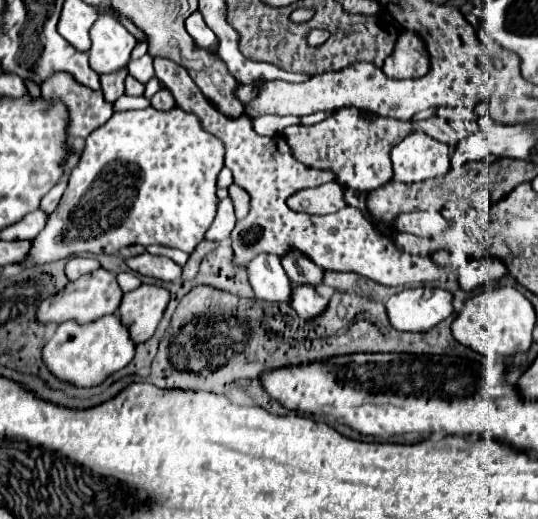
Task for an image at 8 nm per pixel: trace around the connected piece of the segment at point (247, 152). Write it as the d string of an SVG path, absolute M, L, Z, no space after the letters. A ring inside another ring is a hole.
M155 59L155 77L167 87L171 89L177 105L181 109L187 109L195 115L199 115L199 119L203 121L203 127L209 129L209 133L215 133L223 139L225 143L225 167L229 167L233 171L233 179L237 185L241 185L243 189L247 189L247 193L251 193L251 209L249 215L243 221L237 221L237 227L233 229L231 237L233 237L233 251L235 251L235 261L245 265L247 261L251 261L251 257L259 255L259 253L275 253L275 255L283 255L281 257L281 265L287 271L289 279L293 283L311 283L311 285L319 285L321 277L323 277L323 269L333 269L333 271L355 271L363 277L369 277L381 285L389 285L389 287L401 287L401 285L413 285L413 283L429 283L429 281L437 281L443 277L443 273L447 269L439 269L429 257L419 257L419 255L403 255L399 253L399 249L393 247L391 239L383 239L383 235L365 219L363 211L355 209L355 207L345 207L333 215L307 215L307 213L295 213L285 205L285 199L305 187L317 187L323 185L327 181L335 181L335 173L327 171L327 169L313 169L305 163L301 163L295 155L293 149L287 145L285 137L263 137L257 135L253 129L253 121L249 115L239 115L239 117L227 117L223 115L205 95L203 91L197 87L197 83L189 77L187 69L175 65L173 61L167 59Z

